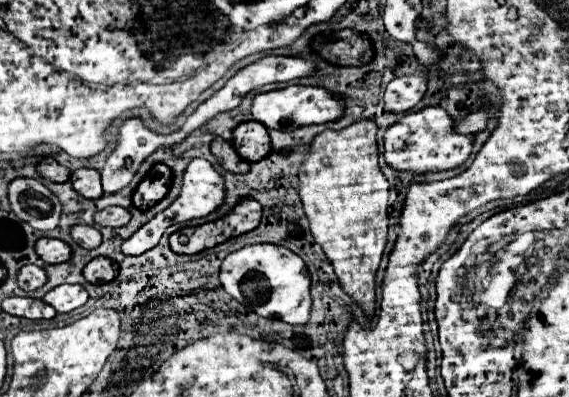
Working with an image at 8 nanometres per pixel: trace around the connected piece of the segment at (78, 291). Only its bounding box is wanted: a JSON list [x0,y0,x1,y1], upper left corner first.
[44,285,88,313]

